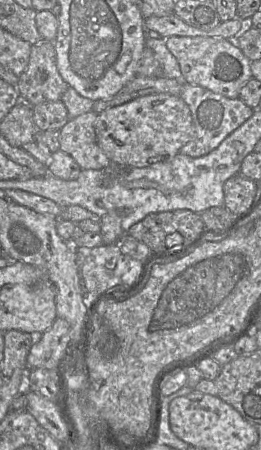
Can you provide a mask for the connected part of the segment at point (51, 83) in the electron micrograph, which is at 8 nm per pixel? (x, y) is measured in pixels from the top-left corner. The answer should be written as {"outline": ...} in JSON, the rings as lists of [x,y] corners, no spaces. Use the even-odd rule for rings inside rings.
{"outline":[[[42,40],[32,45],[29,62],[21,74],[16,89],[20,99],[34,107],[43,102],[55,102],[61,100],[69,85],[63,80],[56,65],[56,53],[53,41]]]}

